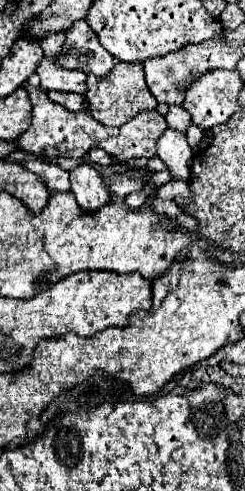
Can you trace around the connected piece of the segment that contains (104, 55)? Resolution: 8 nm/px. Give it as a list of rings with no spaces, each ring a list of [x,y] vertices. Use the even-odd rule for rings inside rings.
[[[84,19],[66,31],[66,55],[60,55],[58,61],[66,69],[94,73],[96,77],[106,77],[116,65],[114,57],[98,43],[98,37]]]

